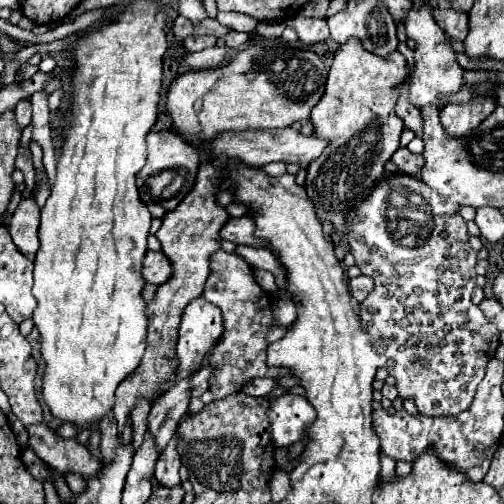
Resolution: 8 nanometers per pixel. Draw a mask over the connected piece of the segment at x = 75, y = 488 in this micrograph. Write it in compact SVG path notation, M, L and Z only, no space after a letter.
M68 473L66 475L66 483L68 483L68 487L72 489L72 493L78 497L82 491L84 491L84 487L86 487L86 481L80 477L80 475L76 475L76 473Z

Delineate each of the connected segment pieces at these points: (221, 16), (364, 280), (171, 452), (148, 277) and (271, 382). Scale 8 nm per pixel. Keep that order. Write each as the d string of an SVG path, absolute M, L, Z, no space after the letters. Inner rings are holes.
M218 13L216 17L222 25L228 25L232 27L234 31L246 31L246 33L252 33L258 25L256 19L252 19L250 15L244 15L244 13Z
M358 275L358 277L350 279L350 291L352 291L352 297L356 301L364 301L366 295L372 291L372 287L374 287L374 283L366 275Z
M176 435L172 437L172 441L168 443L168 447L160 453L158 461L156 461L156 469L154 469L154 477L158 479L160 485L164 487L176 487L180 485L180 477L178 477L178 469L180 469L180 457L176 455Z
M154 251L146 253L142 277L146 283L154 283L154 285L166 283L172 277L172 267L168 259L164 259L164 253L154 253Z
M262 377L262 379L252 379L252 381L248 381L242 391L248 393L248 395L254 395L254 397L266 397L266 395L272 393L276 387L278 387L278 381L276 381L276 379L266 379L266 377Z

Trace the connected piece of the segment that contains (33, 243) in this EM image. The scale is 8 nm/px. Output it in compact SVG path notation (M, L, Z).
M32 197L20 201L8 225L10 237L20 253L32 257L38 251L38 225L40 225L40 209L36 207L36 201Z

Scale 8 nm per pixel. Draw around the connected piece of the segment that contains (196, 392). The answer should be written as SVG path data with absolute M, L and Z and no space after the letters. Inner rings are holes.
M206 365L206 367L202 367L192 377L192 395L194 397L200 397L204 391L208 391L208 387L210 387L210 375L212 375L212 367Z

